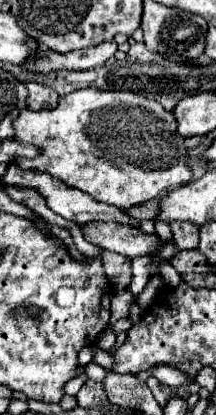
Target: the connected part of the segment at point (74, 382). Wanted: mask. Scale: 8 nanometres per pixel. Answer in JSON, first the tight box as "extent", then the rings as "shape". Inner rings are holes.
{"extent":[64,374,88,396],"shape":[[[85,374],[74,377],[74,379],[68,381],[68,383],[66,383],[66,385],[64,386],[64,393],[76,396],[87,379],[88,377]]]}

